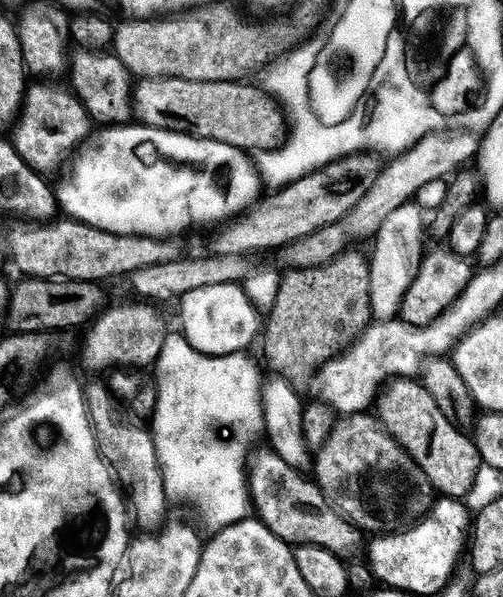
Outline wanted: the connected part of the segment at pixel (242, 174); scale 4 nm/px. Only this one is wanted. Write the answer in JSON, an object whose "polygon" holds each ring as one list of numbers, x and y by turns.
{"polygon":[[124,125,122,127,108,127,90,136,89,142,78,152,79,160,75,163,75,172,71,175,71,180,57,191,59,206,65,212,68,211,72,220,80,223,87,223,91,227,96,227,102,231,108,231,114,235,145,235,148,239,170,240,170,235,179,235,182,231,190,229,194,223,221,223,226,224,244,213,250,212,259,203,261,193,259,193,259,183,261,175,254,162,250,163,248,152,239,151,233,145,225,145,217,141,208,139,198,139,192,135,182,135,172,131,162,131,142,125]]}

